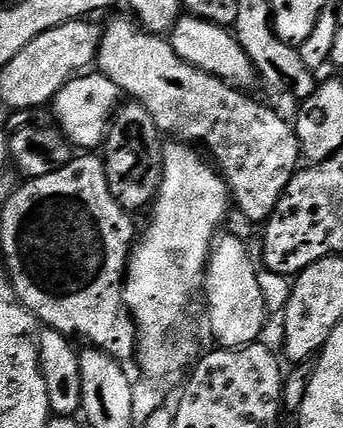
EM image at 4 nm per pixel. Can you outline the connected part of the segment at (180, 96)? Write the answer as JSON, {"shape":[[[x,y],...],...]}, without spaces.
{"shape":[[[131,18],[111,20],[105,24],[103,41],[99,43],[97,68],[119,87],[124,97],[132,96],[133,99],[139,100],[140,106],[147,111],[146,119],[160,133],[172,132],[176,141],[202,146],[209,156],[211,151],[210,159],[227,183],[234,207],[237,212],[239,208],[245,219],[260,222],[271,219],[277,202],[282,198],[283,191],[287,189],[301,164],[299,139],[295,136],[295,129],[288,121],[287,124],[283,121],[286,119],[276,112],[274,107],[267,105],[266,108],[265,105],[258,104],[253,97],[246,96],[243,93],[246,91],[240,90],[236,85],[218,80],[215,76],[208,76],[199,68],[194,68],[176,54],[170,39],[148,32],[142,24]]]}

